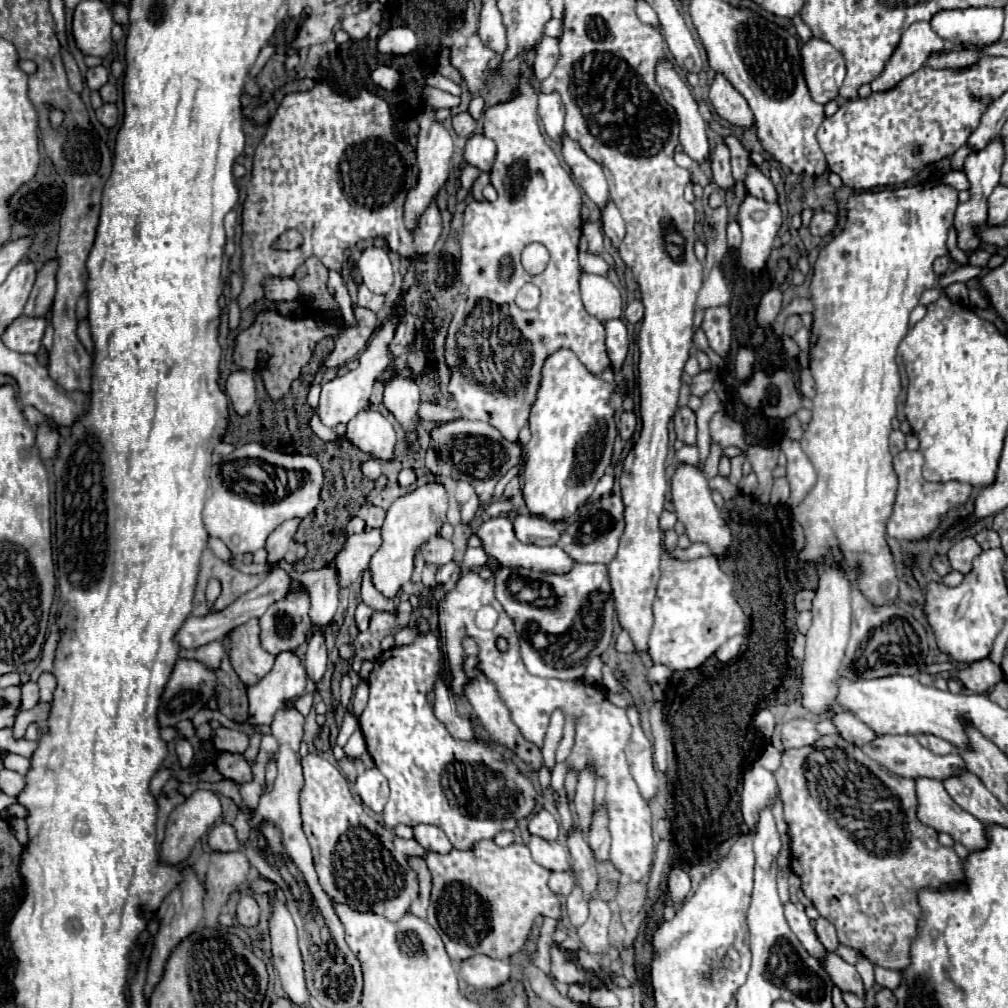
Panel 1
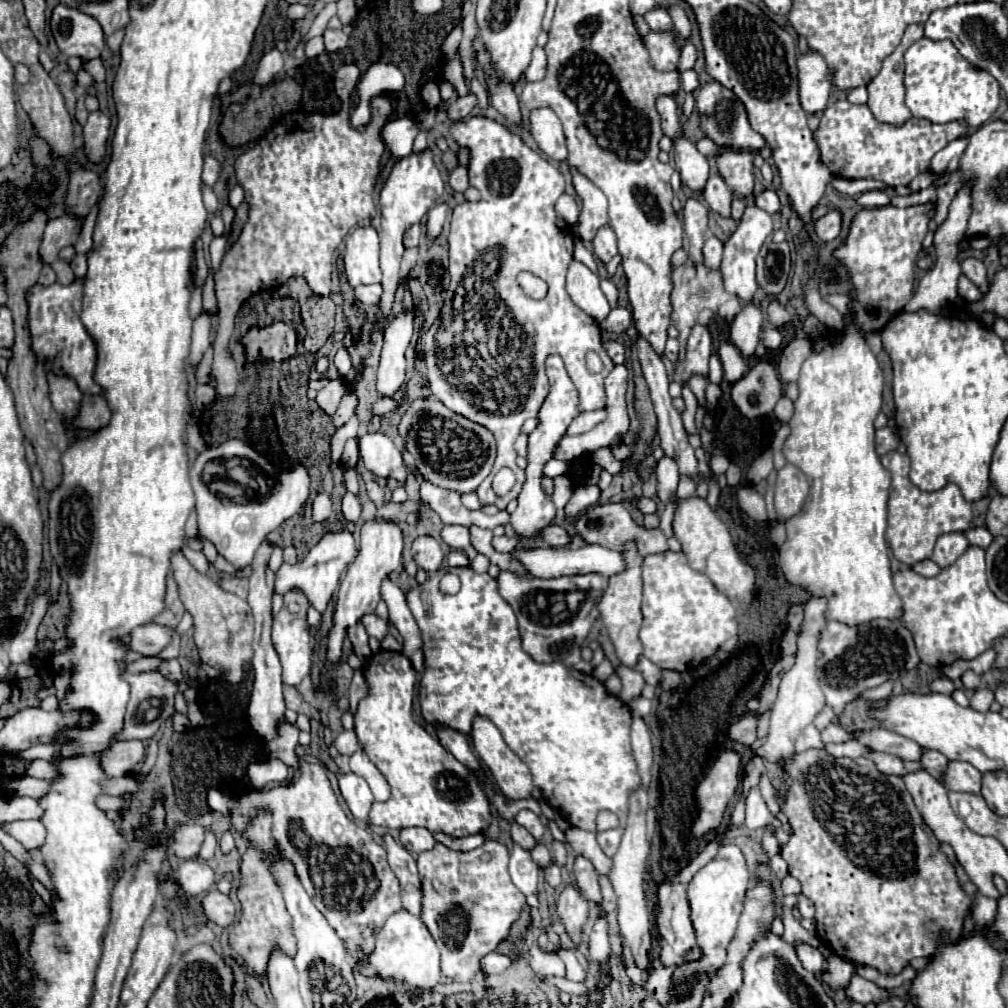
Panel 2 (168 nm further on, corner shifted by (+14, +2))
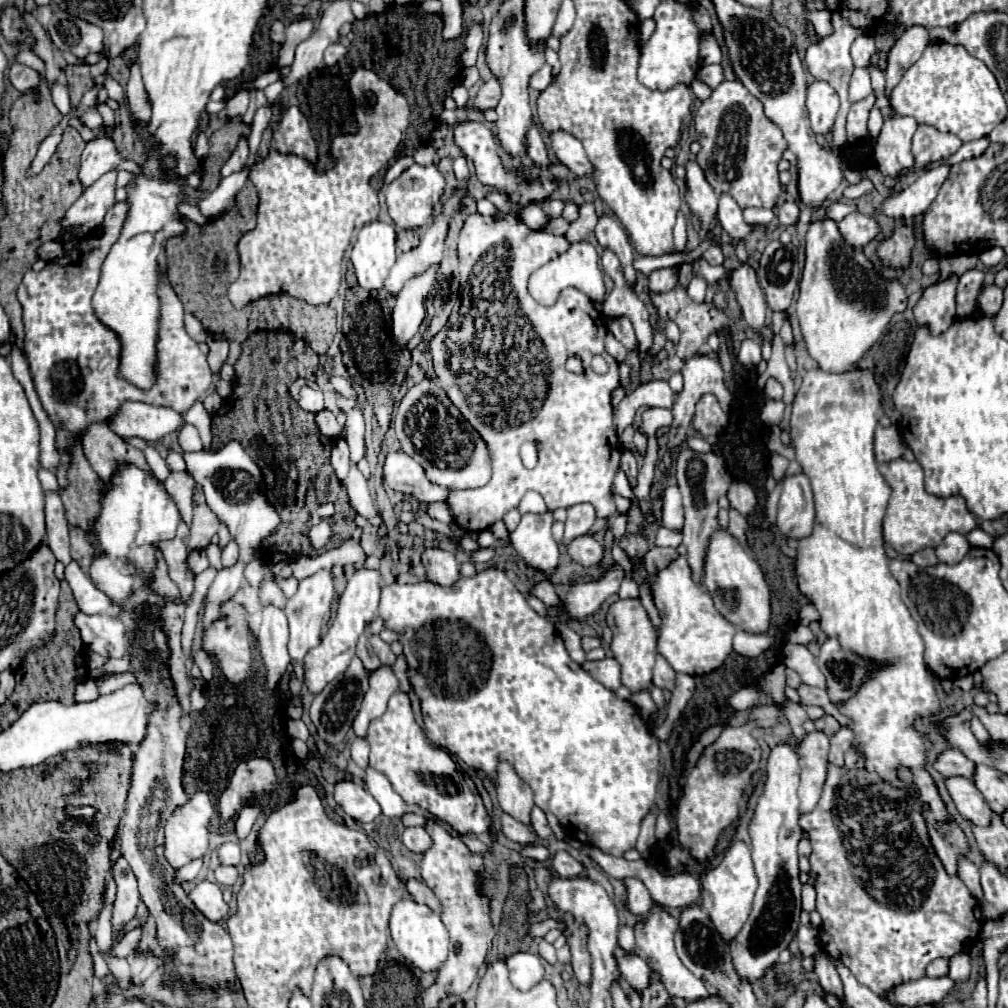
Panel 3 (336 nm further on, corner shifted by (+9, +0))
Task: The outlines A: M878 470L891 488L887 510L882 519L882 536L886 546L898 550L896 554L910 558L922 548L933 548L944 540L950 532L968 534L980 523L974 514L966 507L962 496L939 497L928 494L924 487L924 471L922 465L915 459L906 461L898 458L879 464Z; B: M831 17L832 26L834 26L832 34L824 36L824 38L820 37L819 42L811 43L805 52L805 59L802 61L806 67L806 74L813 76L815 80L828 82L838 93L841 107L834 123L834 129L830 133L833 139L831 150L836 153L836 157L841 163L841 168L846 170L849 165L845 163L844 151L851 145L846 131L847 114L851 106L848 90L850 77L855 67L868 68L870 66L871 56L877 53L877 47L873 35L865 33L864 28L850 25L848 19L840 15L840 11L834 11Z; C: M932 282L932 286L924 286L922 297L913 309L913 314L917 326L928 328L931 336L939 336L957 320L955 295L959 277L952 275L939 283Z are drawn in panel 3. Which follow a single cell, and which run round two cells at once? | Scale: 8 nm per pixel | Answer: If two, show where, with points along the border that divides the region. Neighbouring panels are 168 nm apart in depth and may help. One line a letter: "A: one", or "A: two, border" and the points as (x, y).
A: one
B: two, border (864, 33), (849, 48), (850, 57), (855, 66)
C: one

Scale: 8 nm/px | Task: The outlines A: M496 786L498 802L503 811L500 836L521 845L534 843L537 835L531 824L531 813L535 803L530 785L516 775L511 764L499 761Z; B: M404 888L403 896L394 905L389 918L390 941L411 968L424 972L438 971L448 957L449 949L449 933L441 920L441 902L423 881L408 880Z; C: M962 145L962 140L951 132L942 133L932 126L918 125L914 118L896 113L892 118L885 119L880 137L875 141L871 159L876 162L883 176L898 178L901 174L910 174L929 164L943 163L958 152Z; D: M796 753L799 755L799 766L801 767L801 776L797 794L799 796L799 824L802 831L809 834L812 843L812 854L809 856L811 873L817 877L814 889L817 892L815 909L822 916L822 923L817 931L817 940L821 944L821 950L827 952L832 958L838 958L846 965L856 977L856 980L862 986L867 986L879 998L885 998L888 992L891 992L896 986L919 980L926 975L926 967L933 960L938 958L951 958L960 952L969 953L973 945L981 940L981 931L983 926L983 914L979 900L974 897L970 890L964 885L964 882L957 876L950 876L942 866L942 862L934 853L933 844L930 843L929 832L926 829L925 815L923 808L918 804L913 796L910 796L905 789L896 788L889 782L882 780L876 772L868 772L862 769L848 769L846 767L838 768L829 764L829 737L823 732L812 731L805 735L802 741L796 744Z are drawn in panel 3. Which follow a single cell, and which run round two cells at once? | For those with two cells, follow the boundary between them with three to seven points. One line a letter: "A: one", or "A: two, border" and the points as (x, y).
A: two, border (503, 813), (509, 813), (533, 833)
B: two, border (406, 889), (416, 901), (424, 903), (440, 913)
C: two, border (919, 125), (913, 133), (910, 144), (914, 164), (902, 173)
D: two, border (829, 764), (826, 767), (826, 778), (815, 807), (809, 812), (801, 813)

